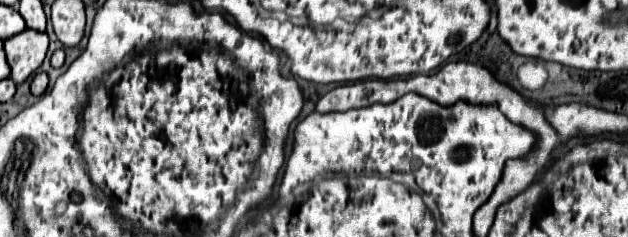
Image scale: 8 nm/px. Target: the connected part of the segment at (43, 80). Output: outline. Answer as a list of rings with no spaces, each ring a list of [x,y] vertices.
[[[44,72],[36,74],[34,80],[32,80],[32,94],[34,96],[42,96],[46,92],[46,86],[48,86],[48,76]]]

